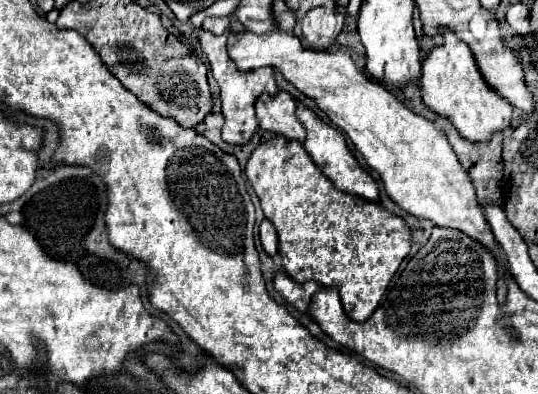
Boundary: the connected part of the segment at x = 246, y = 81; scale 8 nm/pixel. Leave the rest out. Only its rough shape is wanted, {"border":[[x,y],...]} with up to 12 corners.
{"border":[[227,37],[198,39],[221,87],[221,139],[243,145],[259,131],[255,101],[275,95],[271,67],[237,71]]}

